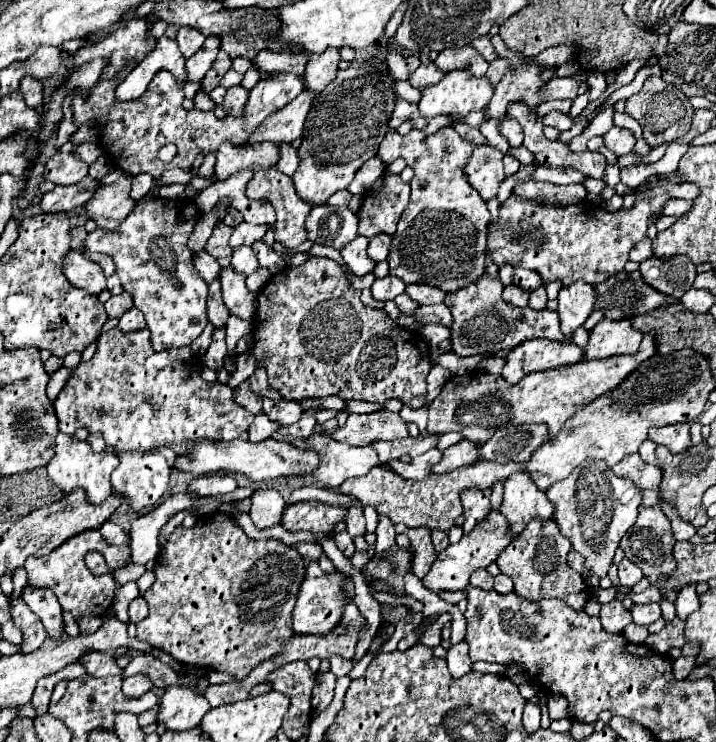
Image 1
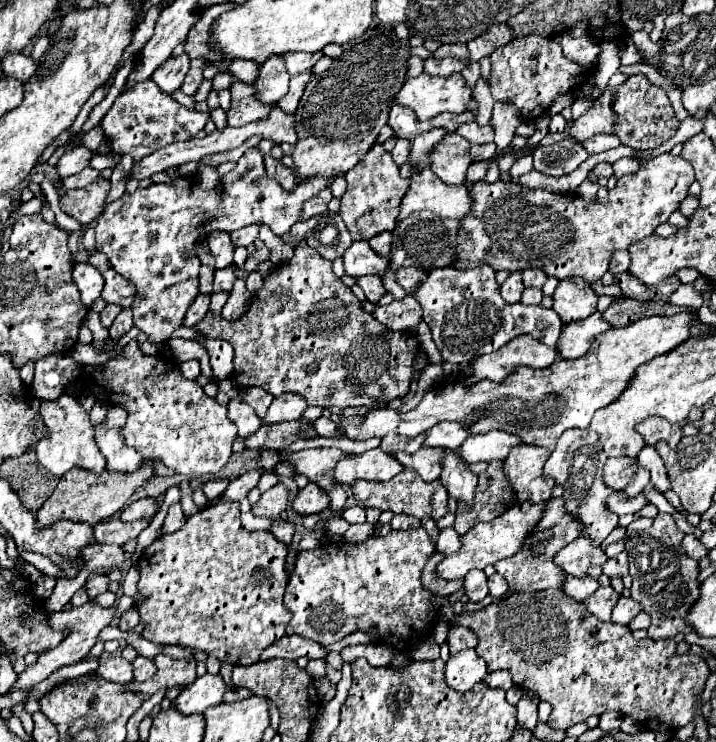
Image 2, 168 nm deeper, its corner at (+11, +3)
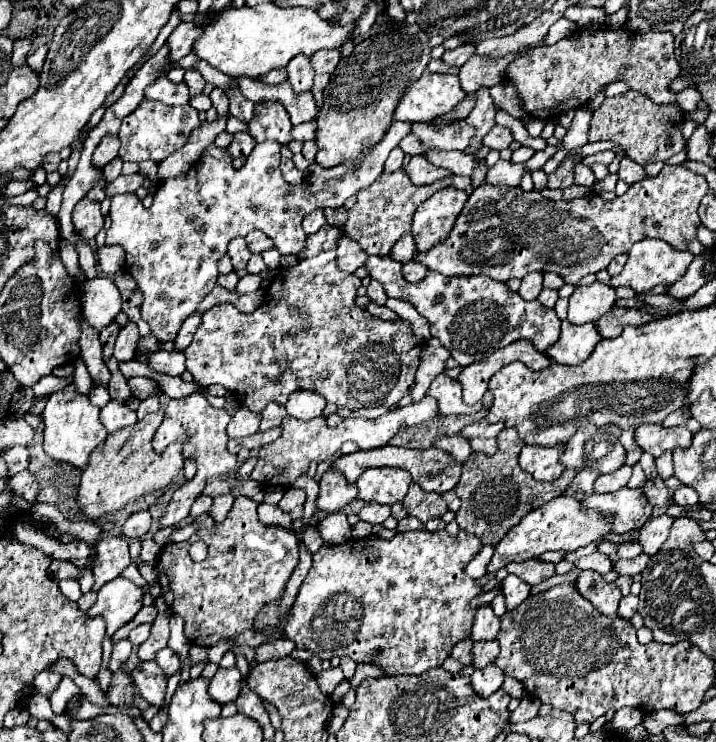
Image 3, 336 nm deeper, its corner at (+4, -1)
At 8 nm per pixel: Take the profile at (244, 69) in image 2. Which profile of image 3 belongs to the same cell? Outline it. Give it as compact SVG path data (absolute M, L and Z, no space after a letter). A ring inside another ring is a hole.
M275 68L275 70L271 70L269 74L261 76L261 80L263 80L265 84L277 84L277 82L285 82L285 80L287 80L287 68Z

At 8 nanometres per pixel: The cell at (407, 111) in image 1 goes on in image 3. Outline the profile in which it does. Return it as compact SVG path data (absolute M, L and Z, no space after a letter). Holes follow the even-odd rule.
M467 122L449 124L447 128L441 128L441 130L437 130L435 126L429 126L429 124L413 124L413 132L415 132L415 136L421 138L421 142L425 146L463 152L465 148L469 148L475 128L471 128Z

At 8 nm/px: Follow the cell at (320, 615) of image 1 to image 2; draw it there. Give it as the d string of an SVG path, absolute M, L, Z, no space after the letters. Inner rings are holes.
M412 528L392 530L384 538L372 536L362 544L326 542L320 548L298 552L296 566L284 594L284 606L292 612L286 634L298 634L328 646L342 640L350 632L374 630L382 642L400 652L412 648L412 644L416 644L420 638L428 638L434 632L434 608L430 604L434 594L424 590L420 582L420 572L434 550L436 546L424 528Z

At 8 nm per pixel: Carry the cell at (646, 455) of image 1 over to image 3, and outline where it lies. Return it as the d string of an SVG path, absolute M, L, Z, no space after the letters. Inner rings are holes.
M681 486L675 490L675 502L679 506L693 506L693 504L699 504L699 498L697 498L697 492L689 486Z

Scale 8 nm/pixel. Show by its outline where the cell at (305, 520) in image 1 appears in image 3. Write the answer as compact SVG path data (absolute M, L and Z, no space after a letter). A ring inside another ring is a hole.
M329 468L323 476L321 476L321 492L317 498L317 508L331 514L331 512L339 512L343 506L347 506L351 500L357 498L357 486L349 484L345 480L345 476L335 470Z

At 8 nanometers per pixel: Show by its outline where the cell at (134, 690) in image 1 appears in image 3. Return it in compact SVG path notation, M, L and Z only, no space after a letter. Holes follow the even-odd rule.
M169 646L159 650L157 656L155 656L155 662L165 670L167 676L173 676L179 668L181 668L181 660L179 660L179 654L175 650L171 650Z

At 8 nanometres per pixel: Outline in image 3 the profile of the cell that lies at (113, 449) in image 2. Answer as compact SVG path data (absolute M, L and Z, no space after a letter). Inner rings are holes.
M109 400L103 408L101 408L101 422L107 428L107 432L117 432L125 426L133 426L137 422L137 414L123 402L117 400Z

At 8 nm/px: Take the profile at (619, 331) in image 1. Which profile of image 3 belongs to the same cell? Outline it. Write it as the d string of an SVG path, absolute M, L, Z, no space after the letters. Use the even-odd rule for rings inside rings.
M567 320L561 324L561 336L559 340L547 348L545 356L551 358L557 364L567 364L567 366L577 366L585 362L597 342L601 340L599 332L595 330L593 324L567 324Z

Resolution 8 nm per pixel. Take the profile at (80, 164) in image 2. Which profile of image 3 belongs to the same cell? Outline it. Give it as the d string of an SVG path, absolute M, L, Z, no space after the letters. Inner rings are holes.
M109 134L109 136L105 136L105 138L99 142L99 146L97 146L95 154L93 154L95 166L101 166L101 168L103 168L103 166L109 164L113 158L117 158L119 146L121 146L121 142L119 142L117 134Z

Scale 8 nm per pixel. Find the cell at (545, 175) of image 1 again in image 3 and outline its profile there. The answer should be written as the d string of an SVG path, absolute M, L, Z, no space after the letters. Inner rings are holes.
M623 158L623 160L621 160L621 168L619 168L619 178L621 178L625 184L629 184L629 186L631 186L631 184L635 184L635 182L645 180L645 178L647 178L647 174L645 174L643 166L635 164L633 160Z

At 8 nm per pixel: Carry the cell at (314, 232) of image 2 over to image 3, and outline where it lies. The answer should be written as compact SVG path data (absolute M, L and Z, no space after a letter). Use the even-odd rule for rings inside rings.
M343 236L343 240L339 240L337 256L339 256L339 260L337 260L339 268L343 272L349 272L349 274L353 274L357 268L361 268L367 260L367 254L349 236Z

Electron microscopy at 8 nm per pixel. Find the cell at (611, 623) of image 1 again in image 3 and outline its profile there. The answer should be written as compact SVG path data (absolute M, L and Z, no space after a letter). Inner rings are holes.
M583 570L577 576L575 586L577 586L579 594L583 598L587 598L601 614L605 614L605 616L617 614L617 606L621 600L621 592L619 592L617 584L605 582L603 576L597 574L595 570Z

